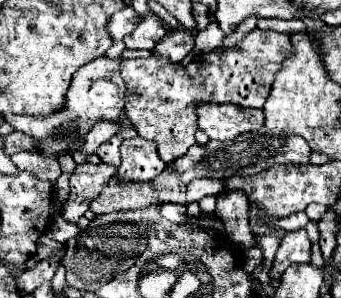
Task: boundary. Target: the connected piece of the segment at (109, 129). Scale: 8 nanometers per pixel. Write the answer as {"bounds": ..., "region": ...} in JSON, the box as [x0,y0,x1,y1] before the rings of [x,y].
{"bounds":[74,122,118,164],"region":[[[97,122],[86,135],[84,146],[82,146],[78,152],[74,152],[76,164],[84,164],[84,162],[86,162],[86,156],[88,156],[88,154],[94,154],[94,150],[100,148],[104,142],[116,135],[118,129],[118,126],[113,122]]]}

